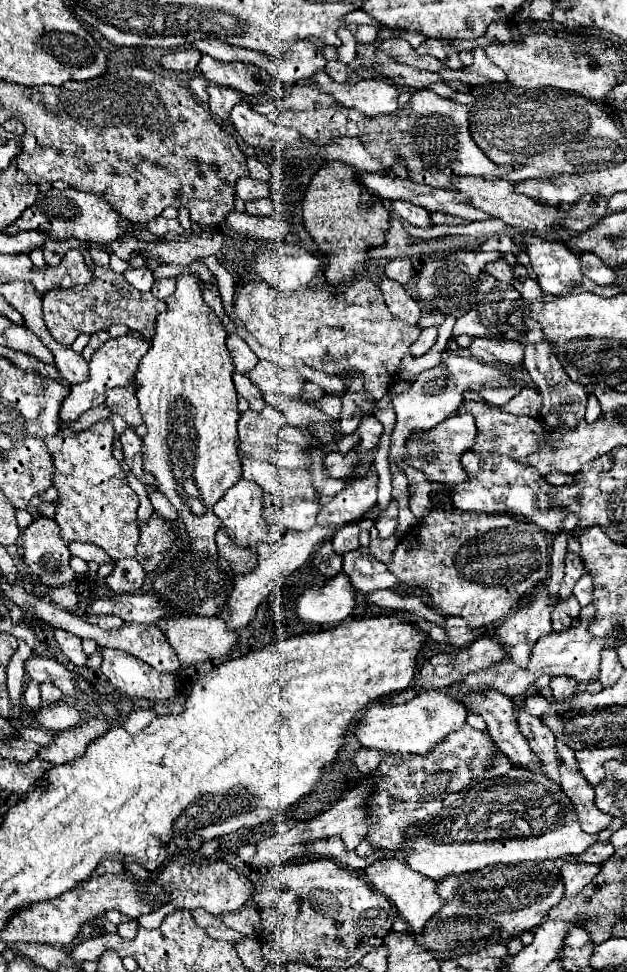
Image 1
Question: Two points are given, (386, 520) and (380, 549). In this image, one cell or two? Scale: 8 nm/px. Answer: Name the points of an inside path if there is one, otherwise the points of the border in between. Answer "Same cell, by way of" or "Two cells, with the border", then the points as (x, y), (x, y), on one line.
Two cells, with the border (375, 526), (378, 529), (378, 536), (380, 536), (382, 540), (395, 535)

